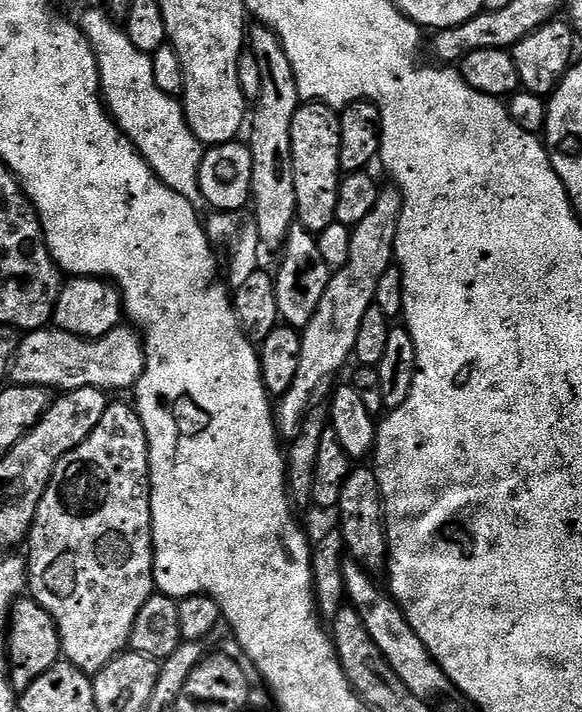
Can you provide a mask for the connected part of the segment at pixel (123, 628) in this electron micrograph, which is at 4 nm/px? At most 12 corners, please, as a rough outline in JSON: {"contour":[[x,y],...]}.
{"contour":[[131,403],[54,466],[31,599],[95,674],[154,594]]}

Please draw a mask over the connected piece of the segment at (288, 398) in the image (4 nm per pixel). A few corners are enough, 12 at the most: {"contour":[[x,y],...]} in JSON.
{"contour":[[379,189],[350,258],[302,330],[298,378],[274,408],[300,431],[353,359],[366,310],[393,267],[402,197]]}

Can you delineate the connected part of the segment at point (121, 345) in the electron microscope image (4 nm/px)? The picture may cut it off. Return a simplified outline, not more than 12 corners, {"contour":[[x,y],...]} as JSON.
{"contour":[[121,326],[87,340],[29,331],[10,380],[26,388],[135,389],[144,342]]}

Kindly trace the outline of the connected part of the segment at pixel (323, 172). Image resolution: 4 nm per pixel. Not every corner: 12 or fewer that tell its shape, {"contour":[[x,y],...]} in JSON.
{"contour":[[301,103],[290,122],[296,219],[337,223],[340,113]]}

